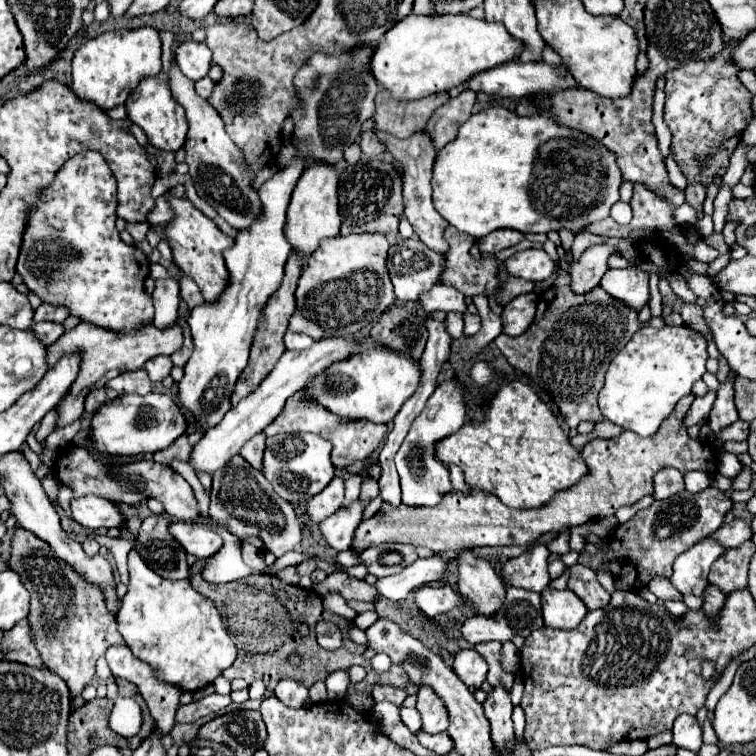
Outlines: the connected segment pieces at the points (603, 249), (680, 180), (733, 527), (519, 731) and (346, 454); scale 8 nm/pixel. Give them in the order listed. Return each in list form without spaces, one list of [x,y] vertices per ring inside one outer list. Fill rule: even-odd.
[[[590,246],[578,260],[570,260],[570,288],[574,294],[584,294],[596,288],[608,270],[608,258],[620,254],[616,246]]]
[[[670,150],[670,155],[667,157],[665,162],[669,173],[670,182],[676,189],[685,192],[687,180],[674,160],[674,153],[672,150]]]
[[[734,518],[730,524],[722,524],[720,530],[712,534],[724,548],[734,548],[752,538],[752,528],[744,518]]]
[[[517,705],[513,709],[512,721],[514,725],[514,733],[519,740],[523,738],[526,725],[525,714],[522,708]]]
[[[298,392],[296,396],[292,396],[292,400],[286,402],[286,410],[264,432],[266,432],[266,436],[274,436],[274,434],[282,434],[282,432],[312,432],[312,434],[318,434],[318,436],[330,440],[332,446],[334,446],[334,450],[332,450],[334,468],[346,468],[346,466],[354,464],[356,460],[362,460],[362,458],[370,456],[378,448],[382,438],[386,436],[388,428],[380,426],[380,424],[372,424],[368,420],[358,420],[358,422],[340,420],[340,418],[332,416],[332,412],[328,412],[326,408],[320,408],[318,404],[308,402],[304,398],[304,394]]]

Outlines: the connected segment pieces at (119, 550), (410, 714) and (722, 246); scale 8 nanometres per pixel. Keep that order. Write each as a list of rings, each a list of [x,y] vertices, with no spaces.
[[[96,535],[95,539],[100,545],[102,544],[111,550],[118,567],[118,572],[120,572],[120,580],[124,584],[129,582],[127,556],[130,550],[134,548],[133,541],[110,538],[106,535]]]
[[[402,706],[402,720],[404,720],[404,724],[406,724],[414,734],[422,728],[422,718],[420,718],[420,714],[418,714],[416,708],[406,708],[406,706]]]
[[[713,233],[710,236],[703,237],[703,240],[710,245],[711,247],[715,248],[719,251],[720,254],[724,254],[728,252],[729,248],[724,241],[724,237],[722,233]]]

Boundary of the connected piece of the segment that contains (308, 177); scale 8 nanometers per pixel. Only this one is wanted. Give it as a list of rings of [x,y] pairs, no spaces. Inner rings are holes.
[[[312,164],[312,168],[308,168],[308,172],[304,172],[304,176],[300,178],[300,184],[296,184],[296,192],[292,194],[286,214],[284,236],[292,244],[292,250],[300,252],[304,258],[310,258],[310,254],[318,248],[320,240],[340,234],[336,180],[338,180],[338,172],[334,168]]]

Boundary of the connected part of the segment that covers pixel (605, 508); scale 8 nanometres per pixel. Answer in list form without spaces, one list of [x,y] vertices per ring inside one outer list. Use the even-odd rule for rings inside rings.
[[[694,394],[684,396],[672,416],[664,420],[660,432],[650,438],[636,436],[634,432],[624,430],[618,438],[610,440],[590,440],[582,456],[588,464],[588,476],[584,476],[570,490],[558,492],[552,502],[538,510],[516,510],[504,506],[496,496],[484,494],[480,490],[472,490],[470,494],[454,492],[446,496],[436,508],[388,508],[382,506],[382,512],[364,520],[354,536],[354,546],[358,552],[372,544],[398,542],[398,544],[414,544],[426,546],[432,552],[442,550],[462,550],[474,546],[524,546],[536,542],[546,532],[562,532],[570,526],[586,524],[592,518],[612,516],[622,506],[632,506],[640,498],[652,494],[652,478],[658,470],[672,466],[682,474],[690,470],[702,470],[706,474],[714,474],[718,468],[716,448],[708,440],[692,440],[684,428],[684,416],[690,410]]]

